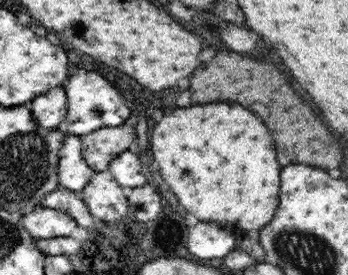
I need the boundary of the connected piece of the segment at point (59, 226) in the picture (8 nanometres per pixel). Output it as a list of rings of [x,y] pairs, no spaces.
[[[43,206],[24,212],[21,217],[24,227],[35,240],[69,237],[78,226],[67,213]]]

